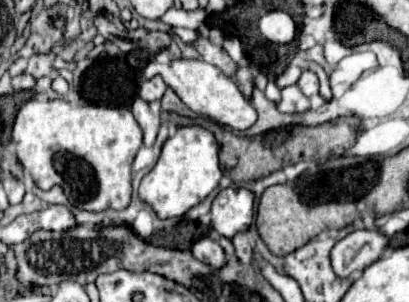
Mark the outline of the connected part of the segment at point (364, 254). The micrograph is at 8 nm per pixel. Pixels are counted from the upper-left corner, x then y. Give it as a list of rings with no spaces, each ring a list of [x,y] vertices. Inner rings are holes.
[[[360,229],[346,235],[332,249],[332,267],[338,277],[350,277],[366,269],[370,263],[382,257],[382,251],[388,247],[388,235],[378,229]]]

